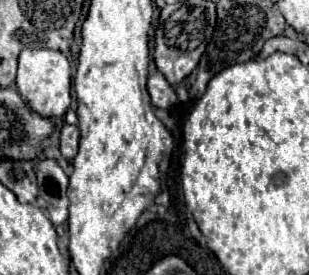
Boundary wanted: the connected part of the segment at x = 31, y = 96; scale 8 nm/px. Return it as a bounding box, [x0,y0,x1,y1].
[16,48,70,118]

